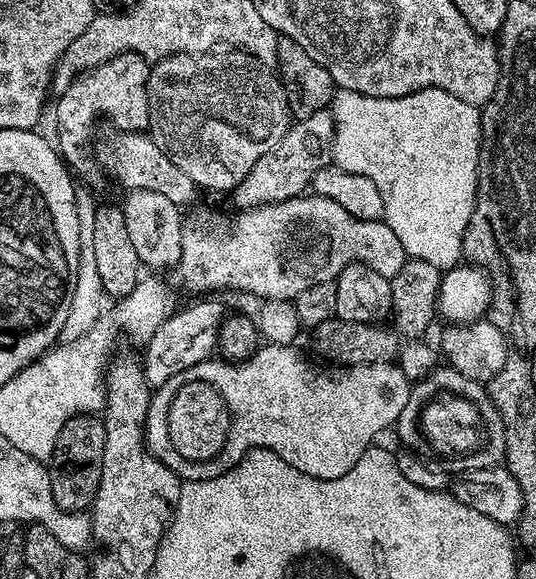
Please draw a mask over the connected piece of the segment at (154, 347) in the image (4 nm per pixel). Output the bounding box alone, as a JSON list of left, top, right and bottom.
[140,300,224,387]

